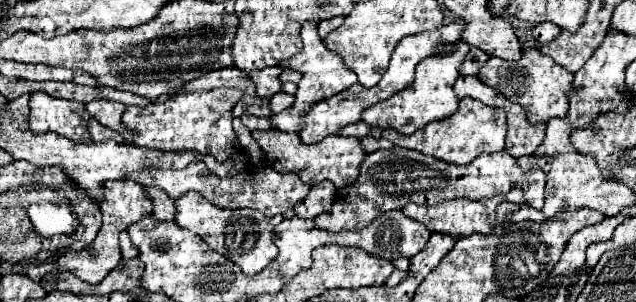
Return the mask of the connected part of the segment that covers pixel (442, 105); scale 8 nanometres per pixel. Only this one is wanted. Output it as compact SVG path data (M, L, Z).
M457 42L457 50L453 54L429 56L429 58L421 60L421 64L415 70L413 84L409 88L405 88L403 92L397 92L389 100L383 100L383 102L371 106L367 112L361 114L361 120L369 126L395 128L399 134L411 136L413 132L417 132L419 128L423 128L429 122L449 118L459 104L459 100L453 92L453 84L459 78L459 66L461 66L465 54L469 52L469 48L471 48L469 44Z

